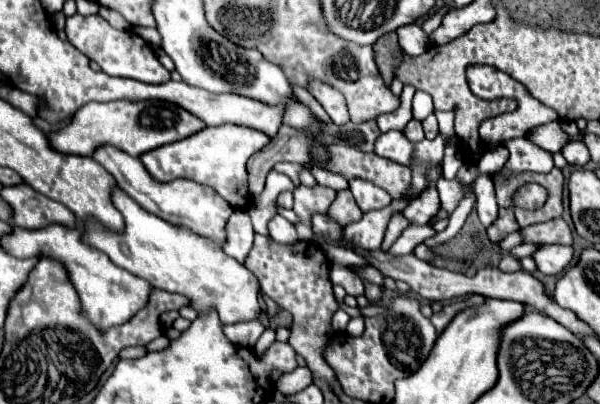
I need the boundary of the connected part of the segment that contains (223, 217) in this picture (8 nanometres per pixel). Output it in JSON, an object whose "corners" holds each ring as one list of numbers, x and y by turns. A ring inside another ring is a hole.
{"corners":[[101,146,95,150,93,158,115,176,119,188,123,192,127,192,139,206,147,208,149,212,163,216,165,220,169,220,171,224,181,224,201,236,207,236,211,240,215,240,217,244,223,242,223,234,225,234,225,222,231,216,233,208,211,188,211,186,203,186,203,184,195,184,195,180,187,180,187,178,179,178,179,180,171,180,171,182,157,182,151,180,151,176,147,174,145,166,141,164,139,158,133,158,113,146]]}

